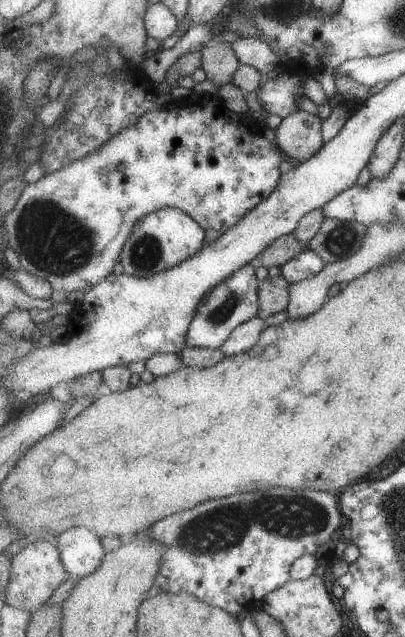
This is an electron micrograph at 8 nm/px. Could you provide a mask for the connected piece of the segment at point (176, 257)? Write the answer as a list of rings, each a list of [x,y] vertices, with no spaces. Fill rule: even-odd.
[[[162,207],[138,221],[122,253],[121,263],[129,275],[150,277],[191,259],[204,249],[204,245],[207,245],[206,230],[190,212],[174,207]]]

